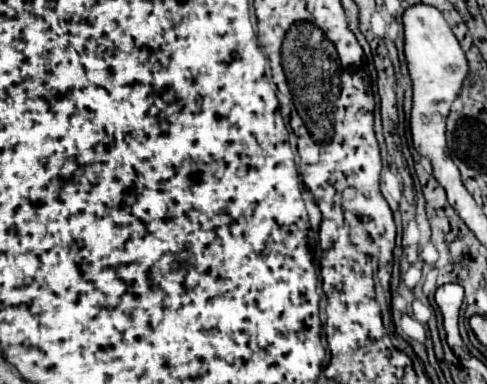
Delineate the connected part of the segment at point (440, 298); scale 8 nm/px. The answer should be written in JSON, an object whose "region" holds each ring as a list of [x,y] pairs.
{"region":[[[456,283],[442,284],[436,294],[434,294],[434,302],[442,312],[444,318],[444,330],[446,330],[446,340],[450,348],[460,348],[462,346],[462,338],[458,332],[459,311],[464,299],[463,287]]]}

